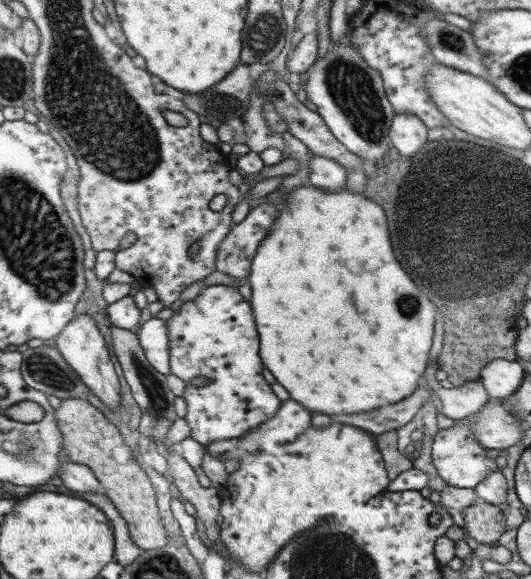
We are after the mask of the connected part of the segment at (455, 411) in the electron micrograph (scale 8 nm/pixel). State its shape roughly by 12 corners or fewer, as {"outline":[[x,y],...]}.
{"outline":[[436,361],[423,378],[439,395],[442,413],[462,420],[491,400],[479,378],[444,388]]}

